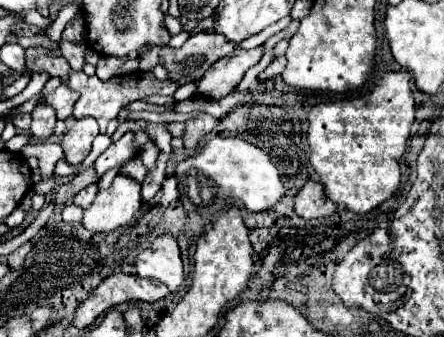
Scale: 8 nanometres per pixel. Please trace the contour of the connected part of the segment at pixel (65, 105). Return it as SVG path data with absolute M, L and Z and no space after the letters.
M60 85L56 91L52 91L46 97L46 103L56 111L56 119L64 121L72 115L72 109L74 109L74 103L76 103L76 93L70 91L68 85Z

